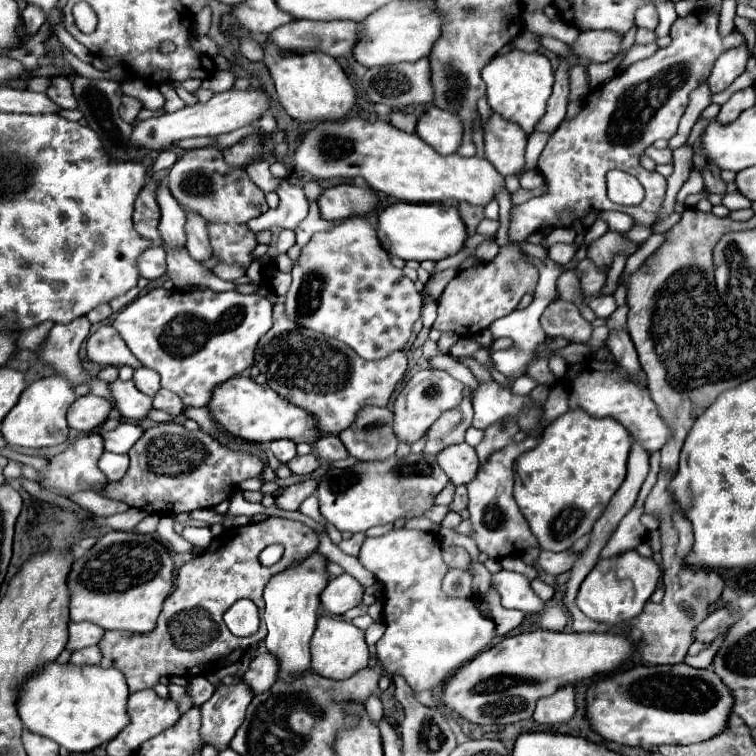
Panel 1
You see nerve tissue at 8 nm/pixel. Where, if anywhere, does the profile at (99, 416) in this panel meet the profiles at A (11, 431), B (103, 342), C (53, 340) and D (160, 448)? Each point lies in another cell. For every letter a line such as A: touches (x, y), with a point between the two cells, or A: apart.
A: touches (66, 413)
B: apart
C: touches (100, 396)
D: apart

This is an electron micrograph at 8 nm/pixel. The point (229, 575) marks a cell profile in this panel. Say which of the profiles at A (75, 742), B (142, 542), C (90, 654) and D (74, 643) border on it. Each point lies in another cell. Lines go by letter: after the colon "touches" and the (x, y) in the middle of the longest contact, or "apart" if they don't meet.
A: touches (120, 672)
B: touches (158, 615)
C: touches (100, 652)
D: touches (102, 637)

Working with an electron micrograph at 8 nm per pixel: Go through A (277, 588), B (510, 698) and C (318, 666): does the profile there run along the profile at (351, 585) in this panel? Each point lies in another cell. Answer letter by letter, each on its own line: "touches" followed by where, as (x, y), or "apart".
A: touches (320, 594)
B: apart
C: touches (327, 613)

